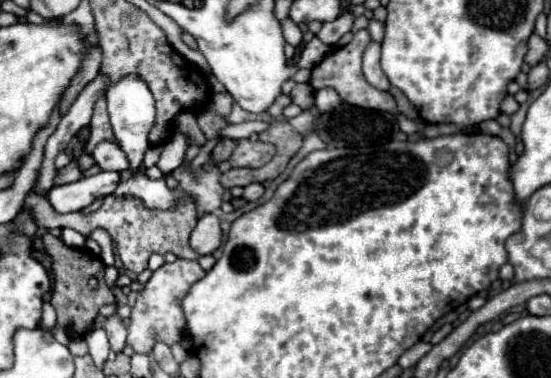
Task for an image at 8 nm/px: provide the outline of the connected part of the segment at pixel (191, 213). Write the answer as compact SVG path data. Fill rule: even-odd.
M29 192L23 204L23 210L27 210L35 224L39 228L73 228L83 236L89 236L93 230L103 228L109 232L113 242L117 244L117 252L121 262L125 264L127 270L139 274L147 268L149 256L153 252L157 254L167 254L173 252L177 258L185 260L197 260L197 254L189 246L189 234L193 232L197 224L197 214L195 214L195 204L191 200L183 200L177 204L173 210L151 210L145 208L143 204L137 204L137 200L117 200L115 196L107 196L103 200L103 206L95 212L83 214L83 212L71 212L71 214L57 214L49 206L45 196L39 196L35 192Z

